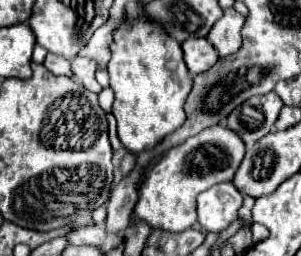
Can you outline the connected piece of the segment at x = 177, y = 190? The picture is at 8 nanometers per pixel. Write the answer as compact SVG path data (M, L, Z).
M207 127L205 131L201 131L201 135L189 137L185 143L169 149L169 153L147 173L139 189L139 201L135 205L137 217L147 221L151 227L159 227L165 231L189 229L197 221L197 195L217 183L231 181L243 157L243 139L227 127Z

